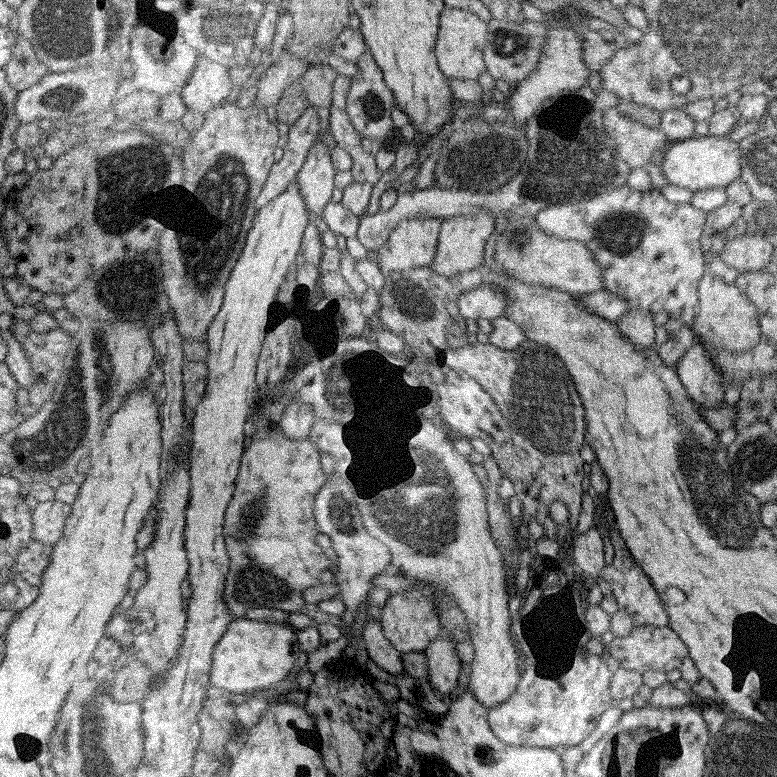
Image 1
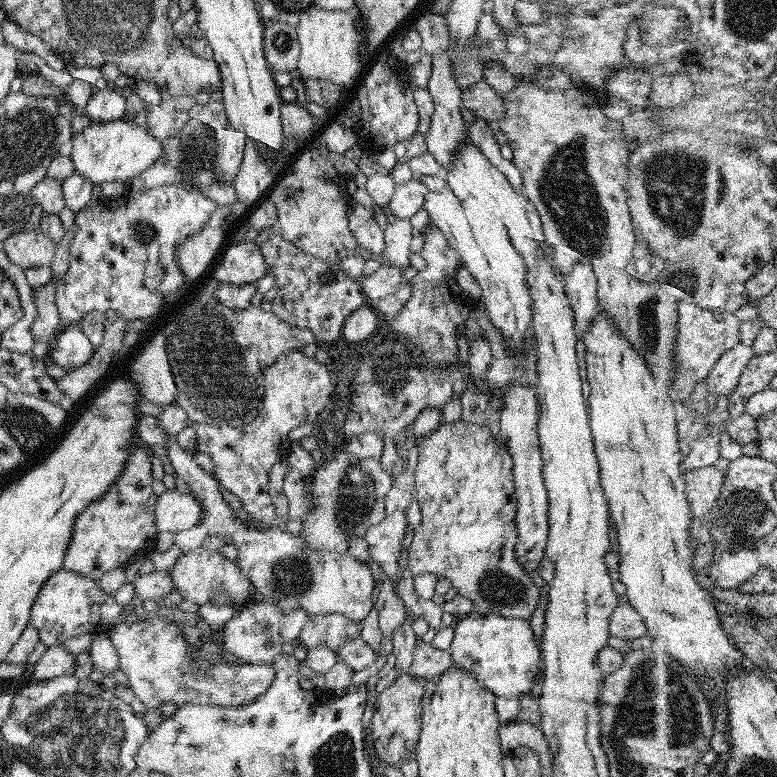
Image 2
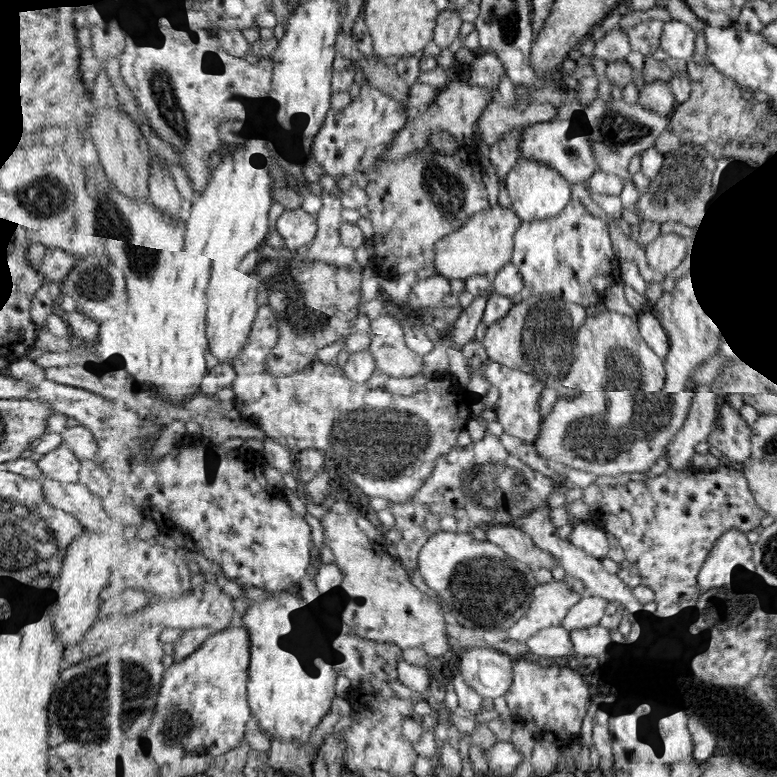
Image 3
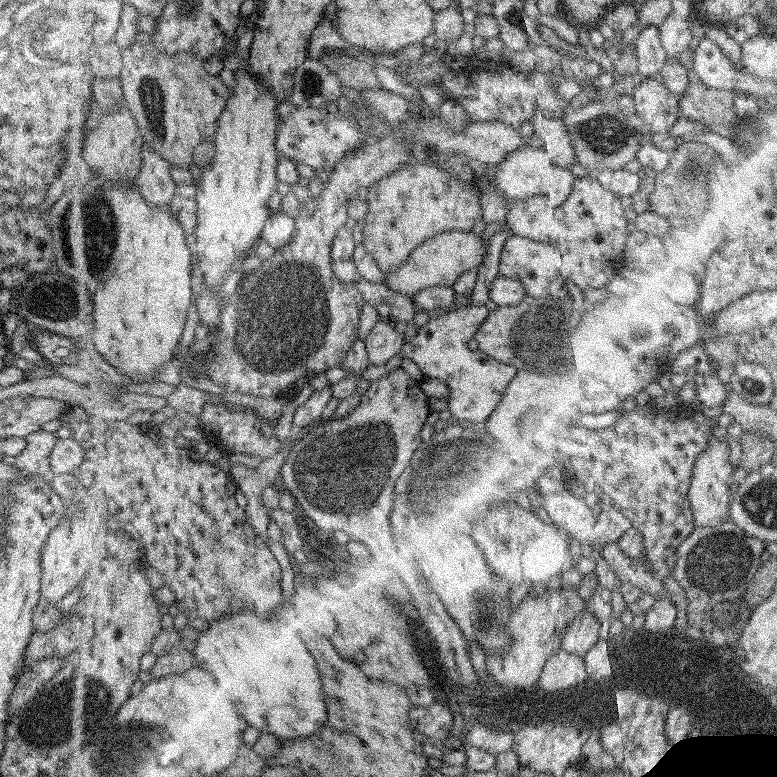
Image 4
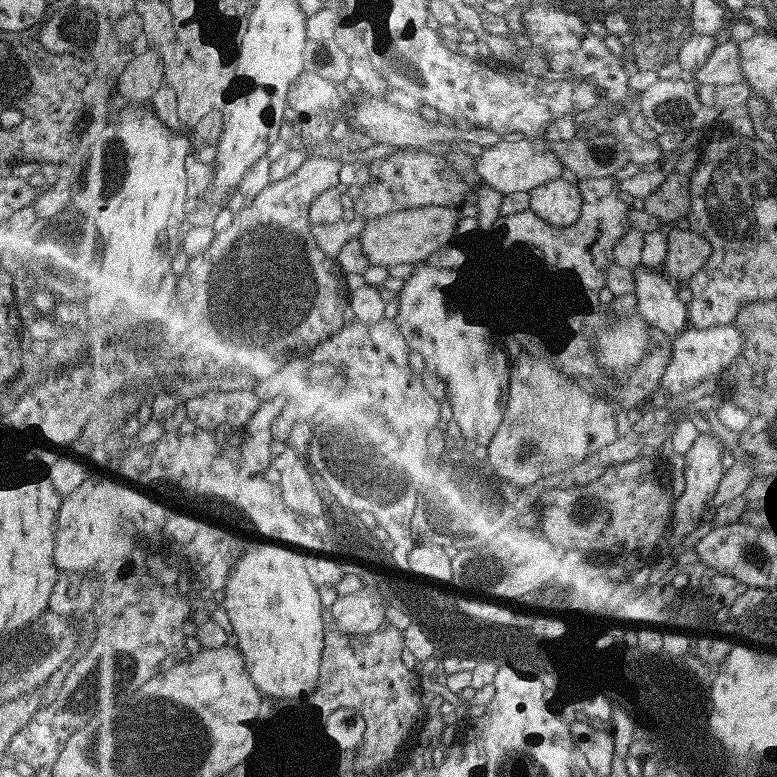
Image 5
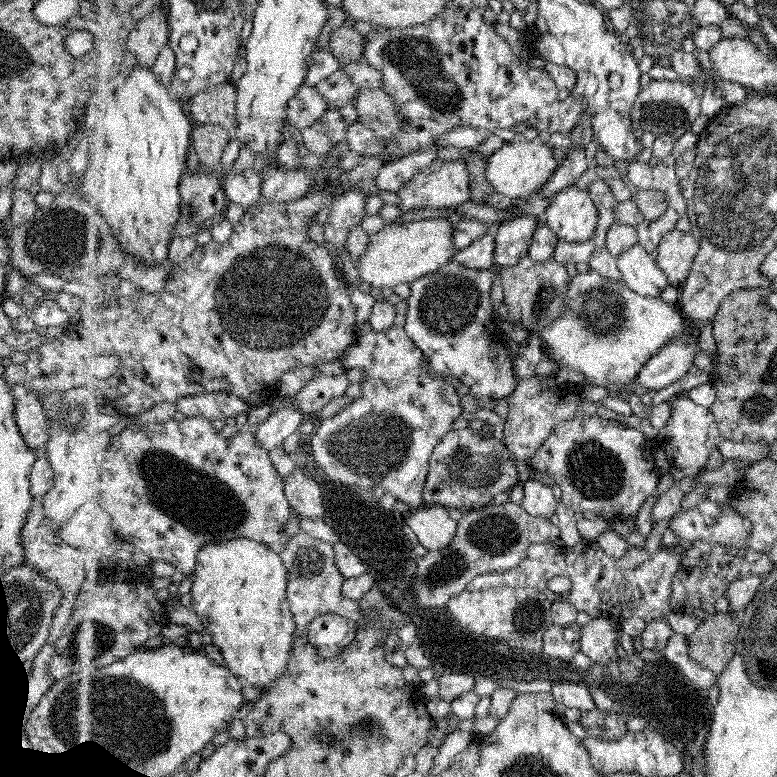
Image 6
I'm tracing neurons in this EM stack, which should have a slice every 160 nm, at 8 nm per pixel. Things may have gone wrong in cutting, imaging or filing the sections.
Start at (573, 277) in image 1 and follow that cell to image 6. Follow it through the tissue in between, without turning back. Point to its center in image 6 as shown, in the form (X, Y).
(403, 252)

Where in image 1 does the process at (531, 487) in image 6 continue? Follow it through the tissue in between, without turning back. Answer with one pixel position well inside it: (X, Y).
(589, 554)

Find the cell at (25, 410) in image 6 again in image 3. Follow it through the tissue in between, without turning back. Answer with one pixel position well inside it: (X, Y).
(60, 465)

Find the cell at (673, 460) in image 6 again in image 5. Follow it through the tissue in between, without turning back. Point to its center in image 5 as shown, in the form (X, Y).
(704, 469)

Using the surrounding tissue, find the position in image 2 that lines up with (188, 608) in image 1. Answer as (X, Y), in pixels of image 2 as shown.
(547, 597)

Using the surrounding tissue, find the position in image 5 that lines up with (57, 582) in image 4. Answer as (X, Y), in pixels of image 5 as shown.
(71, 590)

